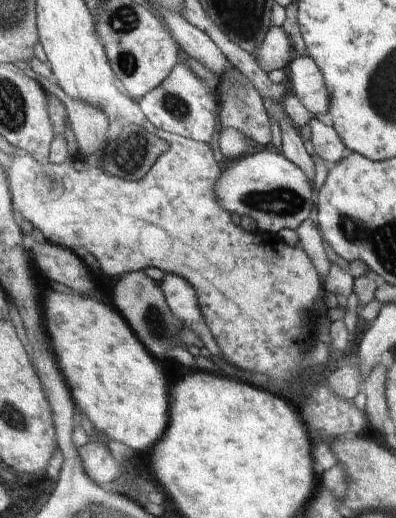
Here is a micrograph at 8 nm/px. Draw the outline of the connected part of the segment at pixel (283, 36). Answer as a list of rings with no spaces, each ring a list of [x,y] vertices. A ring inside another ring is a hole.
[[[273,26],[264,44],[260,46],[260,50],[254,54],[254,58],[258,60],[258,64],[262,65],[264,72],[269,74],[274,70],[283,70],[291,64],[292,50],[294,46],[292,46],[290,34],[283,27]]]

